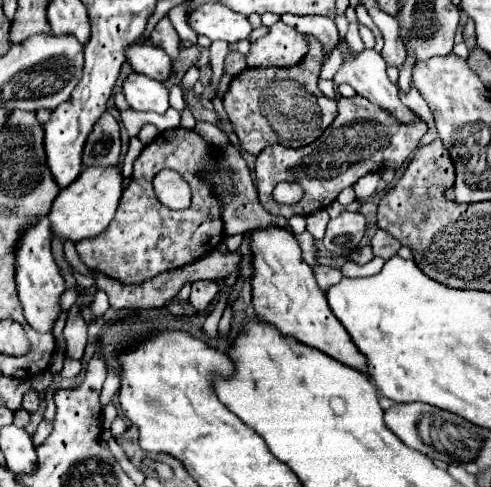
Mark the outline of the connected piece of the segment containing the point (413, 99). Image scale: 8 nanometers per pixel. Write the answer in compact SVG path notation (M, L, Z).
M412 85L410 93L400 93L400 99L402 99L414 113L418 113L418 115L424 119L424 123L428 125L428 129L434 129L434 127L436 127L436 123L434 123L434 113L430 111L428 103L420 97L420 93L418 93L418 89L416 89L414 85Z

